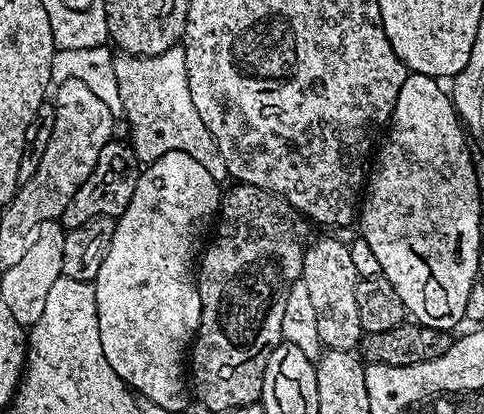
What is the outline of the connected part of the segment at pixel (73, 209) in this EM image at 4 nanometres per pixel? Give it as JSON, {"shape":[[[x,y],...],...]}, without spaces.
{"shape":[[[109,141],[103,148],[103,152],[99,152],[99,160],[95,160],[95,168],[91,172],[91,176],[87,176],[87,180],[83,180],[79,192],[75,192],[75,196],[71,196],[71,204],[67,204],[67,208],[61,213],[59,221],[66,231],[79,228],[96,218],[116,220],[120,218],[131,202],[143,166],[138,162],[137,153],[134,152],[128,141],[117,141]]]}

